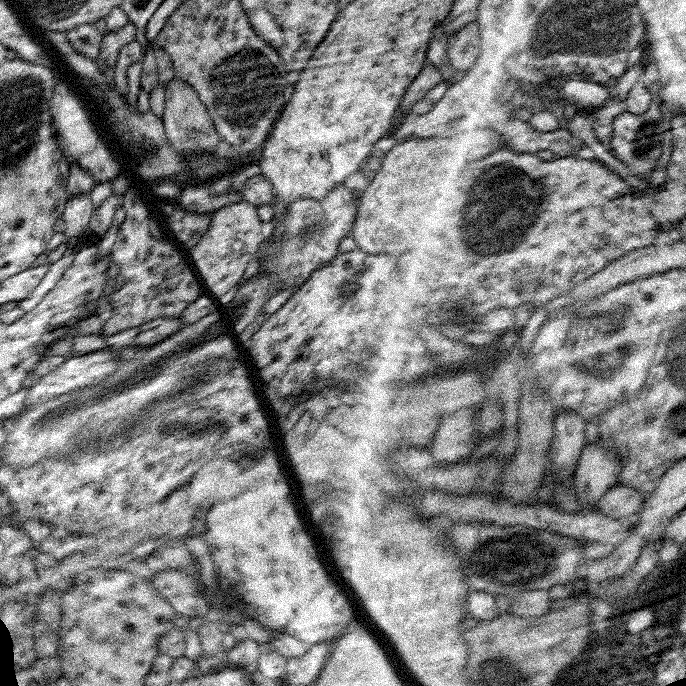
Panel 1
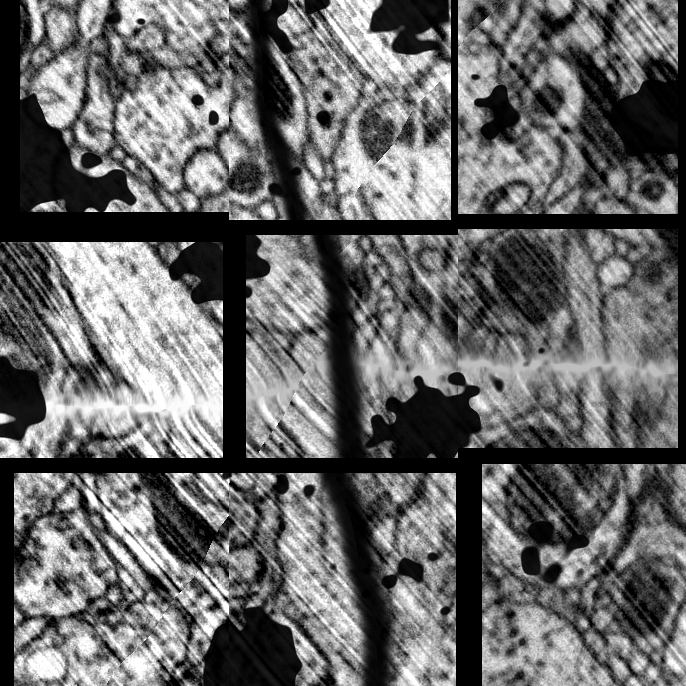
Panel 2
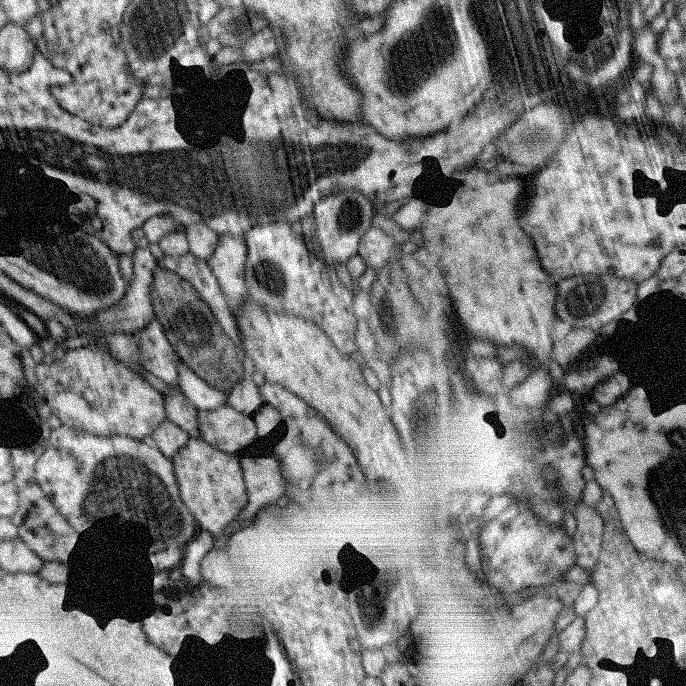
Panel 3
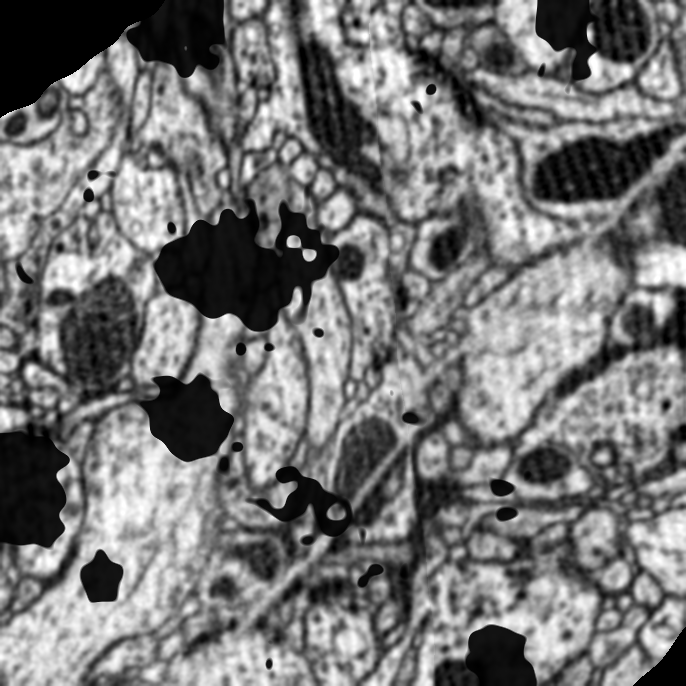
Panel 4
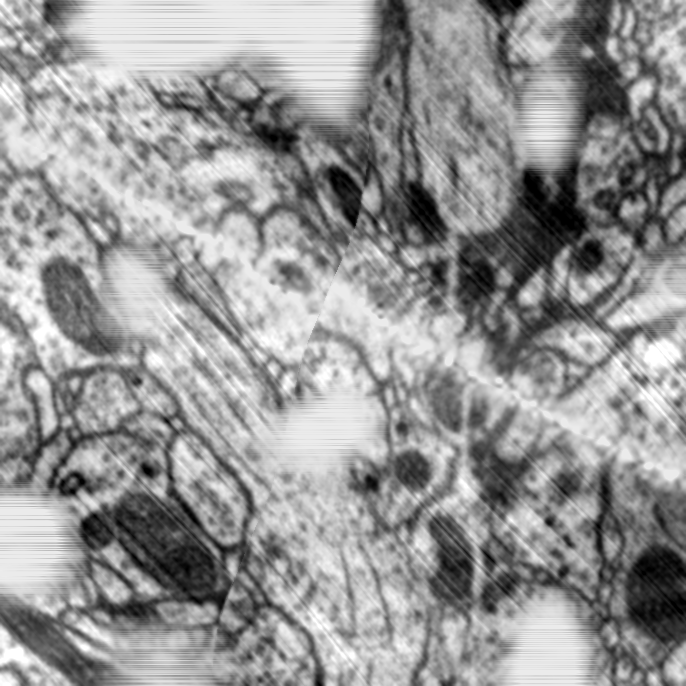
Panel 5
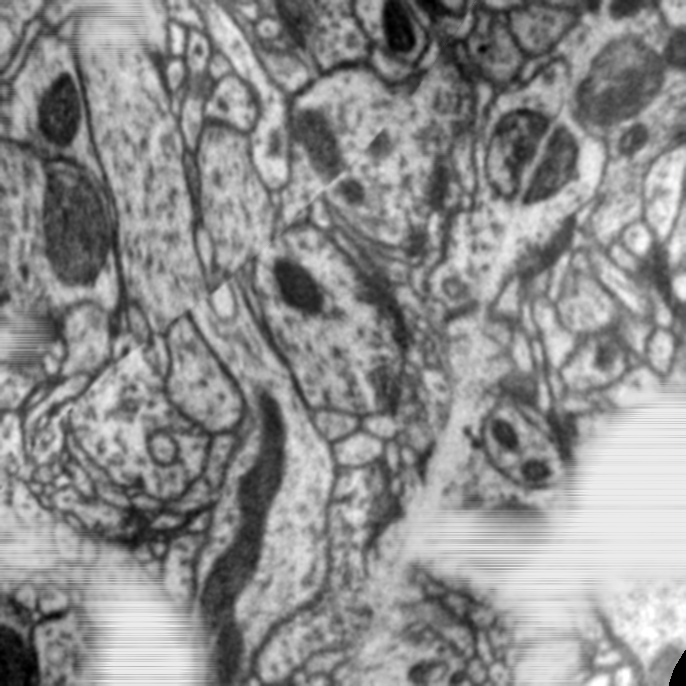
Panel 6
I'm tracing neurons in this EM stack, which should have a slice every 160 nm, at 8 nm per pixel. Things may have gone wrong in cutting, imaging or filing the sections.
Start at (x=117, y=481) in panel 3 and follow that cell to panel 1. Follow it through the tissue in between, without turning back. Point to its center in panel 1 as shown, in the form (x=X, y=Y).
(x=162, y=280)

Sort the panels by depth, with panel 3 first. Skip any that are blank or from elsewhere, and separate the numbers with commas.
3, 4, 5, 2, 6, 1

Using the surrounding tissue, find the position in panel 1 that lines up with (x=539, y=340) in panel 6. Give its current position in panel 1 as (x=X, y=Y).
(x=441, y=480)

